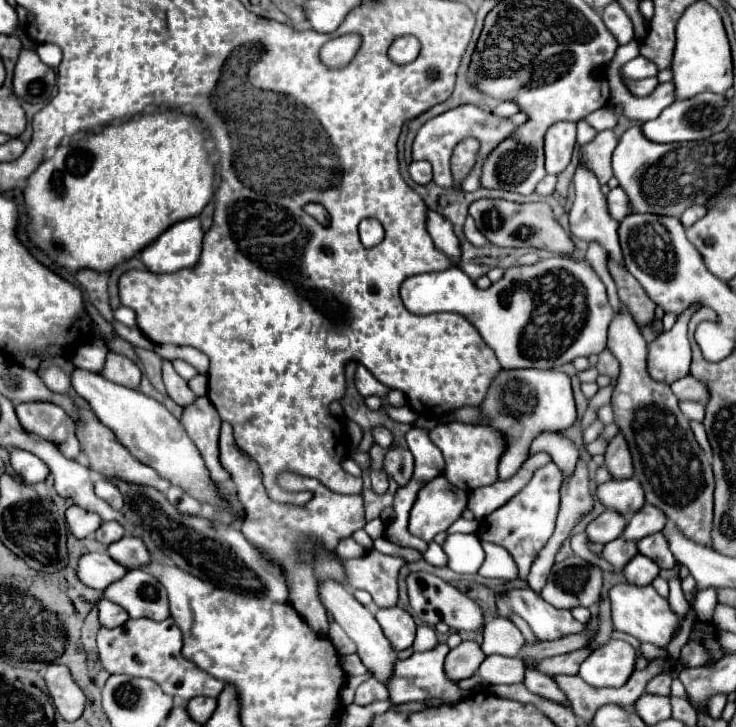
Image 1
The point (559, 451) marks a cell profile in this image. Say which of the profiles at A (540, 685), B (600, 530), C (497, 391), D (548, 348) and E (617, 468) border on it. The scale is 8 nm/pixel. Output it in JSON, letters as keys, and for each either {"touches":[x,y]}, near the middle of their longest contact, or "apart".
{"A":"apart","B":"apart","C":{"touches":[539,435]},"D":"apart","E":"apart"}

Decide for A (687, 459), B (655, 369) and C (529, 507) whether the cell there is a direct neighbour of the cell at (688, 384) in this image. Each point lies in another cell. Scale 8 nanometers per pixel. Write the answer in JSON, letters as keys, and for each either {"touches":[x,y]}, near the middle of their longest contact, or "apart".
{"A":{"touches":[673,392]},"B":{"touches":[679,378]},"C":"apart"}

